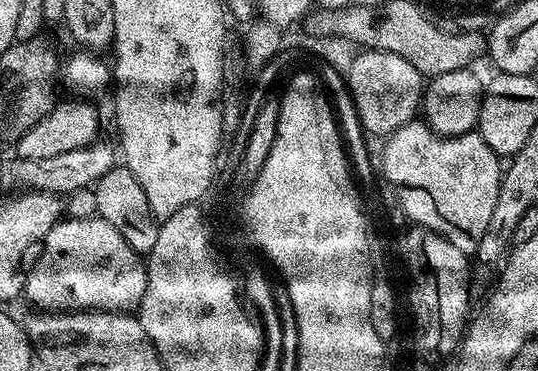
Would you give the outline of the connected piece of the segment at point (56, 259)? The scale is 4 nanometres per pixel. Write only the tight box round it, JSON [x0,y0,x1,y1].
[24,216,146,311]

